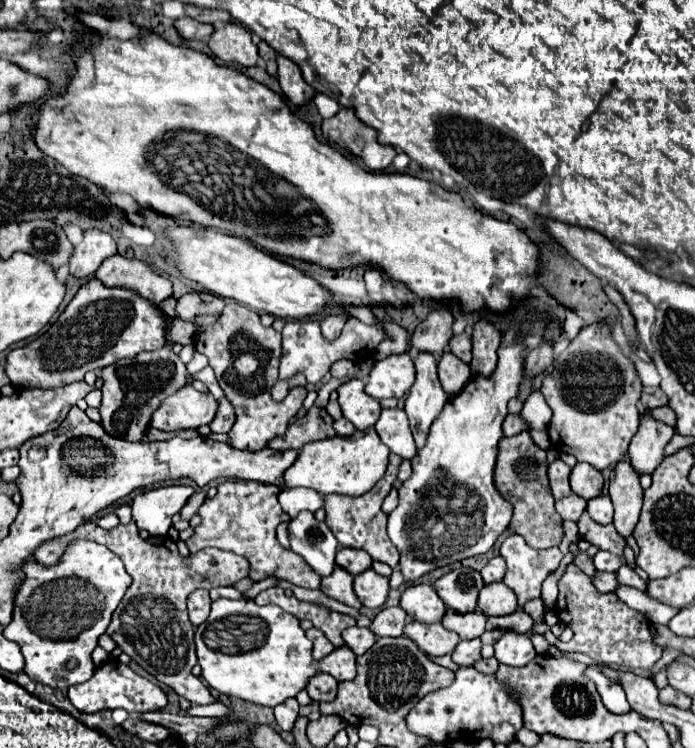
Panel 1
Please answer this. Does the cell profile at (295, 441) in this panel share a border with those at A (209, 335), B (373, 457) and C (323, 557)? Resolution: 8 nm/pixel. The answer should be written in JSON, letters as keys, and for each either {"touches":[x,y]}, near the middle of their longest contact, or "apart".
{"A":{"touches":[277,435]},"B":{"touches":[317,441]},"C":"apart"}

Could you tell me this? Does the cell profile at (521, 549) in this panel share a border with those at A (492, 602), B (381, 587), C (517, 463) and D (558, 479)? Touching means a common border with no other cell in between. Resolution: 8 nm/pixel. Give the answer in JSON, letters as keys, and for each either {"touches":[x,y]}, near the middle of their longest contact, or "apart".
{"A":{"touches":[512,591]},"B":"apart","C":{"touches":[530,545]},"D":"apart"}

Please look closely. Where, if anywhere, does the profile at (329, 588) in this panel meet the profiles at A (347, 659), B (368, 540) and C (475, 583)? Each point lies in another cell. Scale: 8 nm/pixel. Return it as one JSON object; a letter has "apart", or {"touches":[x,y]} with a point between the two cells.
{"A":"apart","B":"apart","C":"apart"}

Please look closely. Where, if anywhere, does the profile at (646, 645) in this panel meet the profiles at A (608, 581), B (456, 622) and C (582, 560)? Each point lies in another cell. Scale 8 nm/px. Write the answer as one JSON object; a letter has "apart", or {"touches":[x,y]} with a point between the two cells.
{"A":{"touches":[598,588]},"B":"apart","C":{"touches":[582,570]}}

